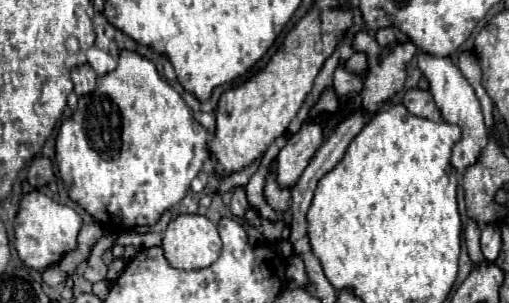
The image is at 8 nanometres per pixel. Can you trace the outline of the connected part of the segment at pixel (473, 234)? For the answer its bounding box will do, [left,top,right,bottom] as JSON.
[465,220,483,264]

